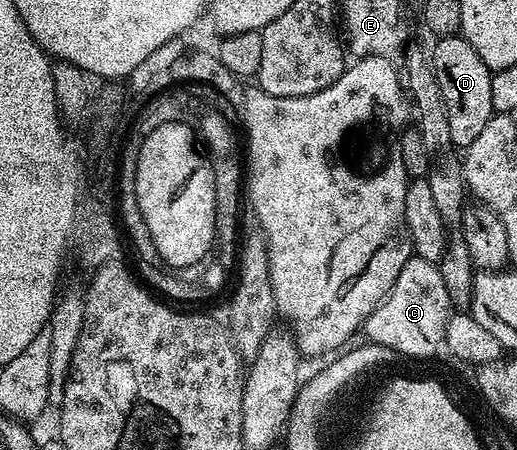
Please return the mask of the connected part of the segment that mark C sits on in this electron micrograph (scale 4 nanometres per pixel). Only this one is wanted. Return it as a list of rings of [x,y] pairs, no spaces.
[[[411,256],[400,268],[396,284],[384,301],[368,316],[364,334],[369,341],[388,348],[406,358],[430,358],[443,349],[446,340],[446,325],[452,313],[452,303],[444,278],[435,263],[417,256]]]

